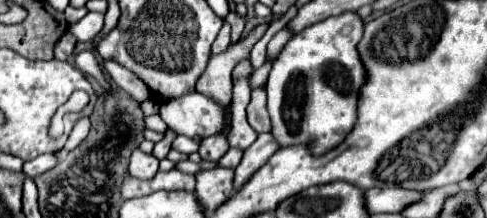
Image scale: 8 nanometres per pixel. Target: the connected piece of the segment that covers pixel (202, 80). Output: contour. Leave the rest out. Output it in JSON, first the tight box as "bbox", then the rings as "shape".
{"bbox":[197,23,269,107],"shape":[[[261,23],[253,27],[245,39],[239,39],[237,43],[231,43],[223,53],[213,55],[209,59],[205,73],[197,81],[197,93],[213,99],[217,105],[223,105],[223,107],[229,105],[231,89],[233,89],[231,73],[239,61],[249,57],[253,45],[263,37],[267,27],[269,23]]]}

